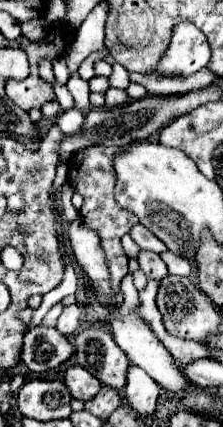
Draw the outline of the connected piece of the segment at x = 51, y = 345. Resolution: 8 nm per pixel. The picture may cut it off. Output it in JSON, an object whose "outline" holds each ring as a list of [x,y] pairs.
{"outline":[[[38,325],[28,329],[24,335],[22,363],[34,373],[58,367],[60,363],[68,361],[72,353],[72,343],[54,327]]]}

